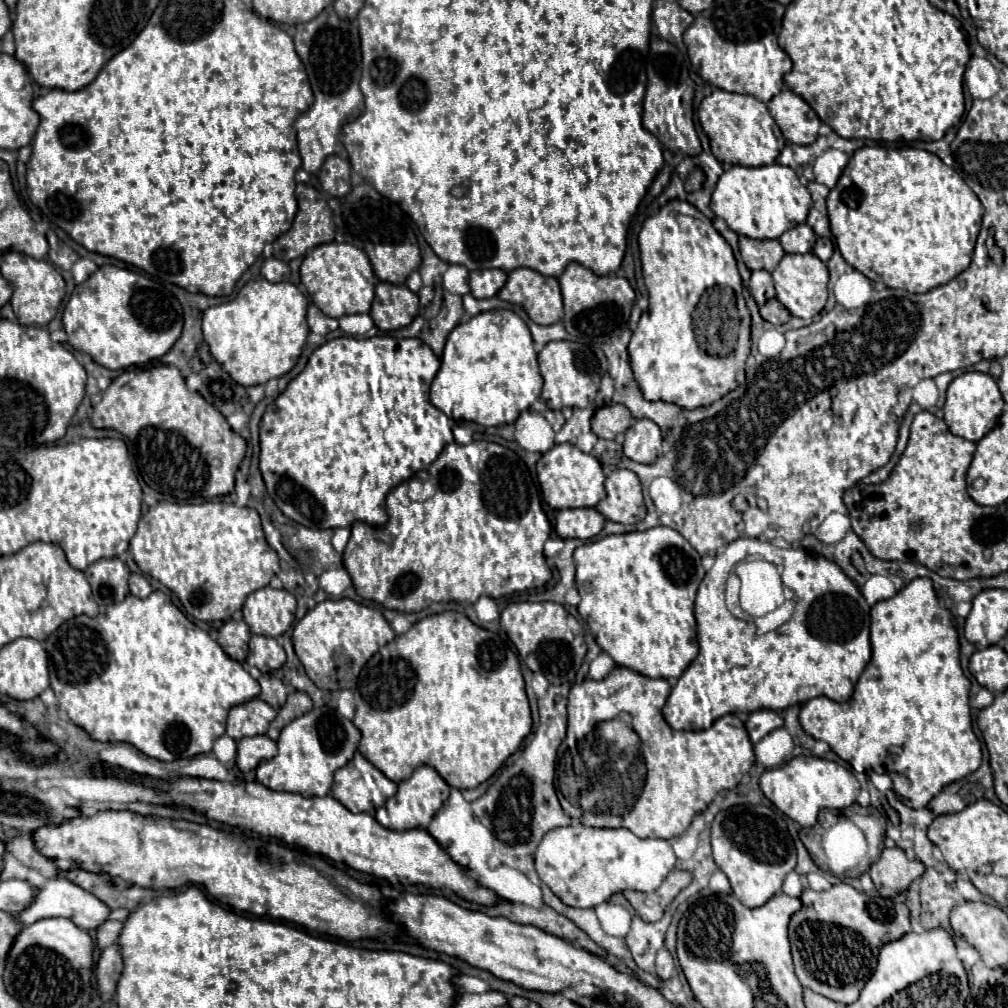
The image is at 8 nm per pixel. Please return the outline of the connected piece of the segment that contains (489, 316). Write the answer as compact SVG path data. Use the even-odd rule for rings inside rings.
M494 309L474 315L468 323L460 323L446 339L442 365L430 385L431 403L456 421L474 421L484 427L514 423L520 411L528 409L542 391L542 375L538 371L536 351L528 325L510 309Z

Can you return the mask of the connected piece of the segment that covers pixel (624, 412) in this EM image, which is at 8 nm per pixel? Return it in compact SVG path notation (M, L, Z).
M608 403L600 407L592 417L592 431L602 439L614 439L618 433L624 433L630 427L632 415L628 407L620 403Z

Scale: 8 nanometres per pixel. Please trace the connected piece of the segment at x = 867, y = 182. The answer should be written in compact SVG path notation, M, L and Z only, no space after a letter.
M884 145L864 146L858 149L844 173L840 175L836 187L830 191L828 195L828 217L830 217L830 231L836 237L836 245L842 253L842 257L860 273L864 273L870 281L882 281L892 289L904 289L910 293L926 293L938 285L948 283L950 279L954 279L956 275L960 275L968 265L970 265L970 257L972 257L972 249L976 245L976 237L980 231L980 223L982 223L982 213L984 207L980 203L980 199L976 197L976 193L964 183L964 179L948 165L944 165L934 153L928 153L924 149L914 149L914 147L884 147Z

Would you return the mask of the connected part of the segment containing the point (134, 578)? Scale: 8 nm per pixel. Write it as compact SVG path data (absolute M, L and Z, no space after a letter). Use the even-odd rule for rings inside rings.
M132 573L130 575L130 593L136 597L148 597L152 593L152 587L144 575Z

